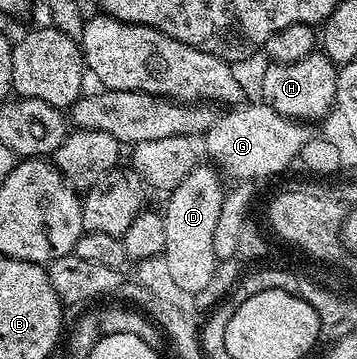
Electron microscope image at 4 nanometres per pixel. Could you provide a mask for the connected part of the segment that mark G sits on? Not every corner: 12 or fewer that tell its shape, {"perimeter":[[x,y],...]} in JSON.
{"perimeter":[[265,104],[215,117],[209,161],[234,180],[282,174],[311,127]]}

